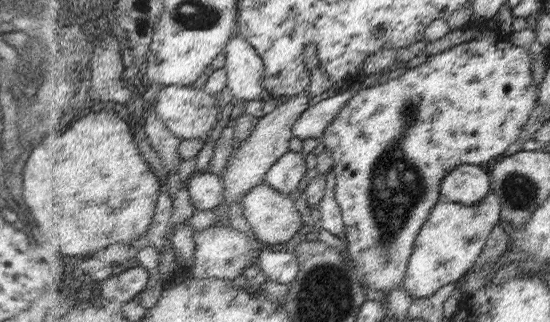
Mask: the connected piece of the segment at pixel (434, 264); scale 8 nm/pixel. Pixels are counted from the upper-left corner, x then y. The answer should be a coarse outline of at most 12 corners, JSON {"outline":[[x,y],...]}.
{"outline":[[491,192],[442,198],[419,234],[406,288],[433,297],[465,278],[500,219]]}

